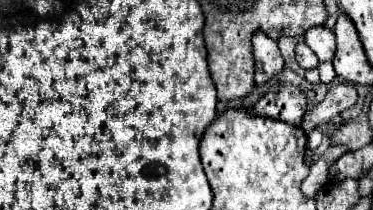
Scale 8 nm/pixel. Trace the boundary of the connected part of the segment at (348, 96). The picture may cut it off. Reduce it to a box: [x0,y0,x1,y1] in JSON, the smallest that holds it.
[301,85,357,133]

